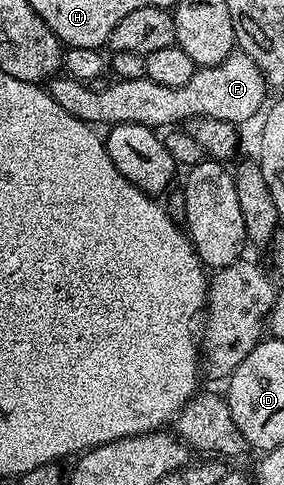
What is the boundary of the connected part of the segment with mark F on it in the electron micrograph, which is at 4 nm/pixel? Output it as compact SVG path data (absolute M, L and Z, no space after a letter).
M241 51L231 53L228 59L219 64L197 68L188 83L180 88L166 87L147 77L115 80L108 88L98 92L69 75L51 78L48 83L48 91L56 103L86 124L104 123L103 126L109 127L120 123L140 123L153 129L176 127L192 118L223 119L244 125L261 109L266 99L266 89L268 82L259 65Z

